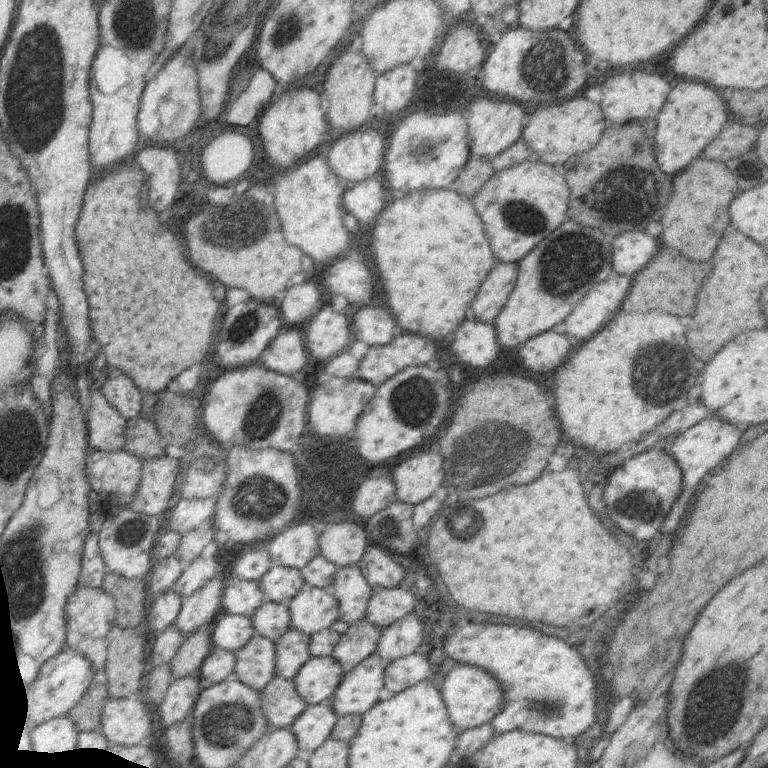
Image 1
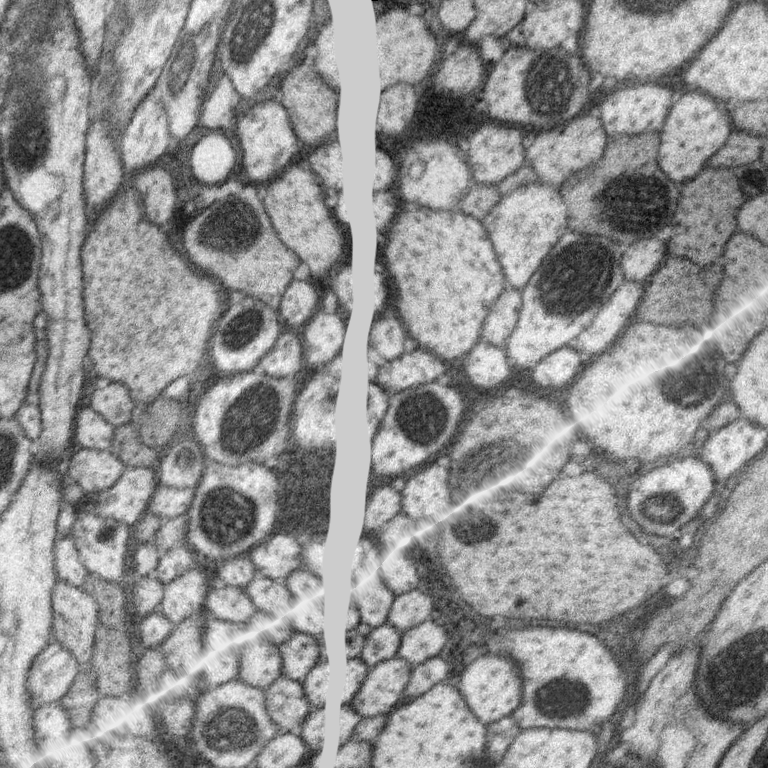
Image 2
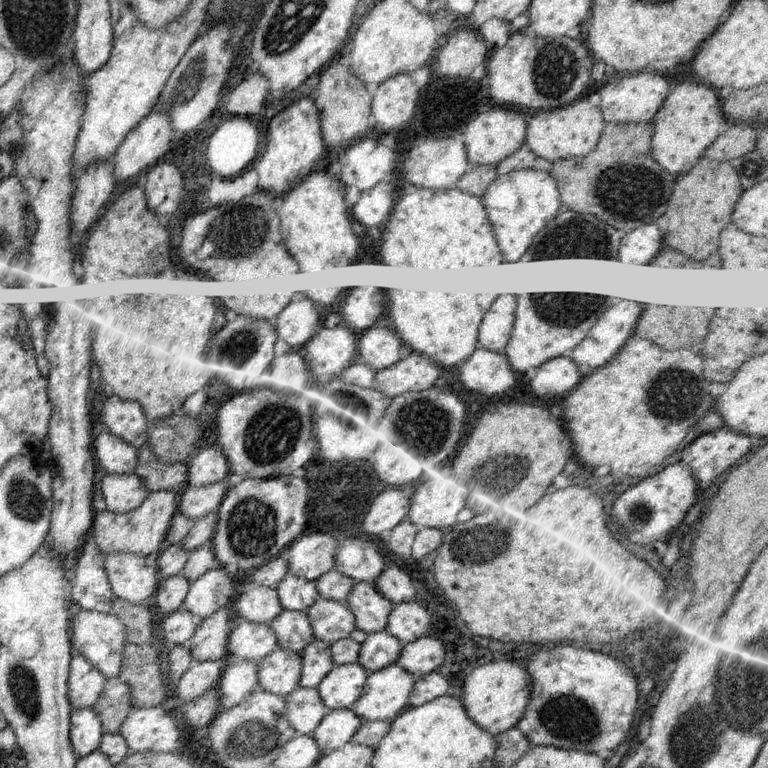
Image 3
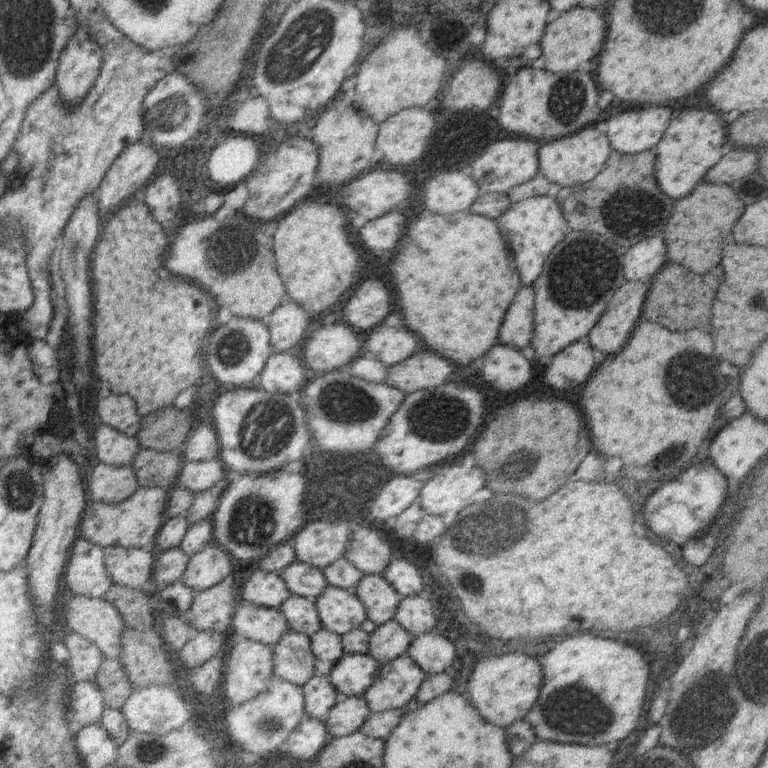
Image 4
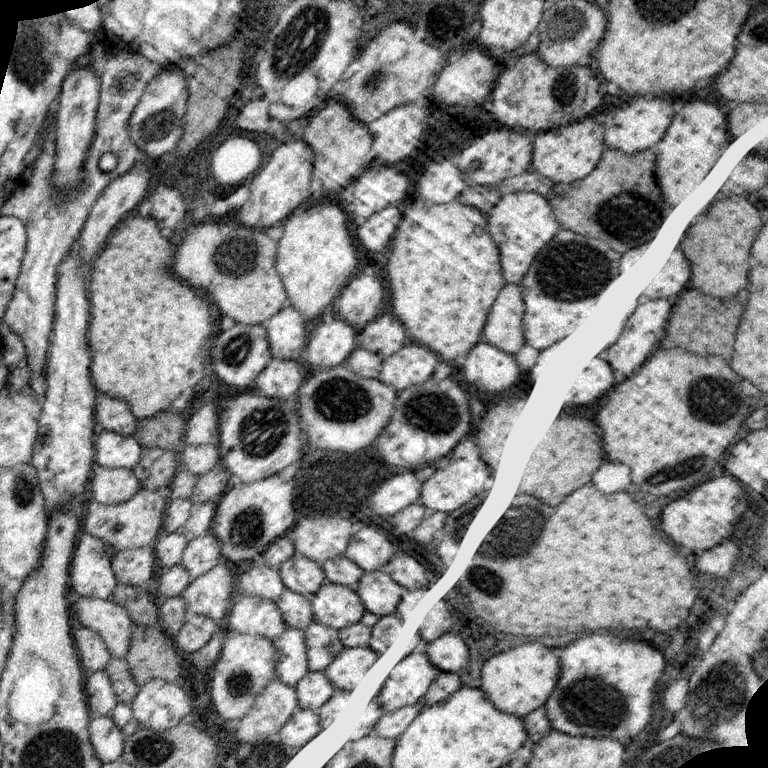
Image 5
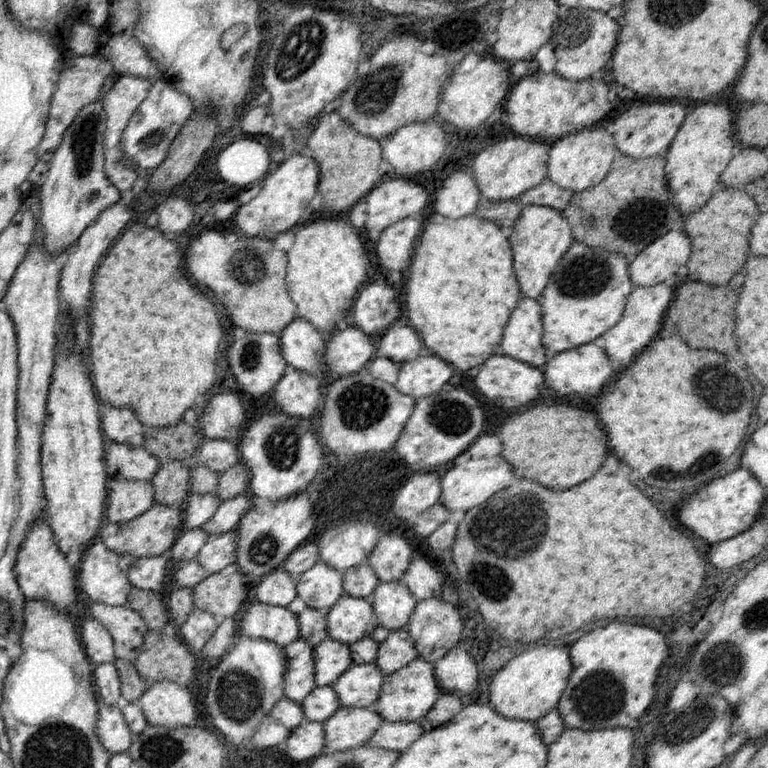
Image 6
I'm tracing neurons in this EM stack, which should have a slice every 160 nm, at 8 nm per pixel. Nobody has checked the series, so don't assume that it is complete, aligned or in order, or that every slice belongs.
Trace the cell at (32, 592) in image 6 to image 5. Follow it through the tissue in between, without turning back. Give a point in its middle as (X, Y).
(11, 520)

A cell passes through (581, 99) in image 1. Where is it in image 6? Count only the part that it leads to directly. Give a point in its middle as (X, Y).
(579, 161)

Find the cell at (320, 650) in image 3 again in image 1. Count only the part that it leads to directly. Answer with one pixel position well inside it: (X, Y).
(292, 648)

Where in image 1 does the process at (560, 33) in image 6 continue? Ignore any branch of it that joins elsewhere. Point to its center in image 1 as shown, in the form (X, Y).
(542, 10)

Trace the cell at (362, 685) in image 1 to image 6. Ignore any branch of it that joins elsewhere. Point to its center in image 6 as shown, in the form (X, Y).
(408, 695)

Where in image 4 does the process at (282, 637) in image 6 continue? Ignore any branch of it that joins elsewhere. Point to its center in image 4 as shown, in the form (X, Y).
(263, 624)

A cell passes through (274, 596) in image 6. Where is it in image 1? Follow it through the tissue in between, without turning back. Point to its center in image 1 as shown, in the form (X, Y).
(243, 599)

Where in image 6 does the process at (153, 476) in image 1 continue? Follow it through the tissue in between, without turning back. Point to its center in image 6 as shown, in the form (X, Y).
(152, 535)

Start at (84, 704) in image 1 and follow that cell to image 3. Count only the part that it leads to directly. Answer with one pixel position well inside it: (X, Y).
(115, 704)

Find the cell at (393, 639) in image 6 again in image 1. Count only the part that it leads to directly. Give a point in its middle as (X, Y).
(359, 643)

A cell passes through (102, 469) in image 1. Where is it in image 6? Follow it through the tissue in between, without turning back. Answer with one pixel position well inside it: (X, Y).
(126, 500)

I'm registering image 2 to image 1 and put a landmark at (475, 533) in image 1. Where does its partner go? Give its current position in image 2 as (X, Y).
(483, 533)

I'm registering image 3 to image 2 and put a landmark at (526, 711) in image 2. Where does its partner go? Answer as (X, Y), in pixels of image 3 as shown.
(521, 728)

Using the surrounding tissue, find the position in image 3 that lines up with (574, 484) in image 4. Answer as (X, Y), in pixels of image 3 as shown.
(563, 495)

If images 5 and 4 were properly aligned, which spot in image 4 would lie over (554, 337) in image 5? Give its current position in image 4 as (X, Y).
(572, 342)

